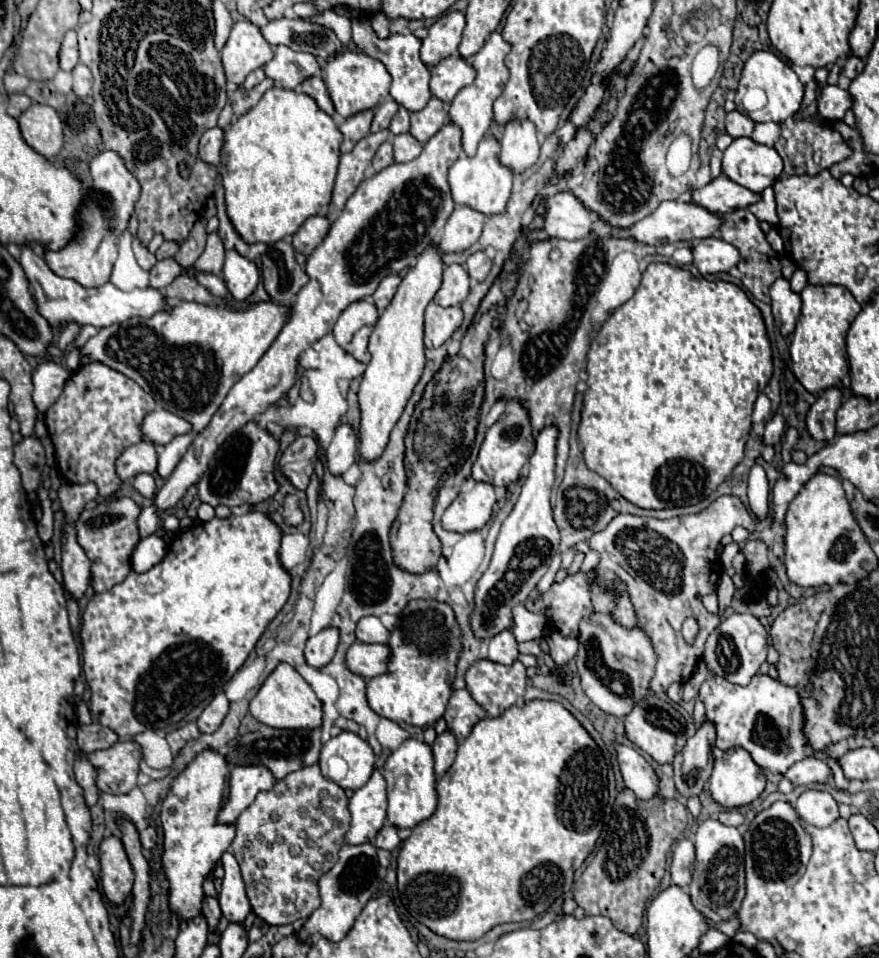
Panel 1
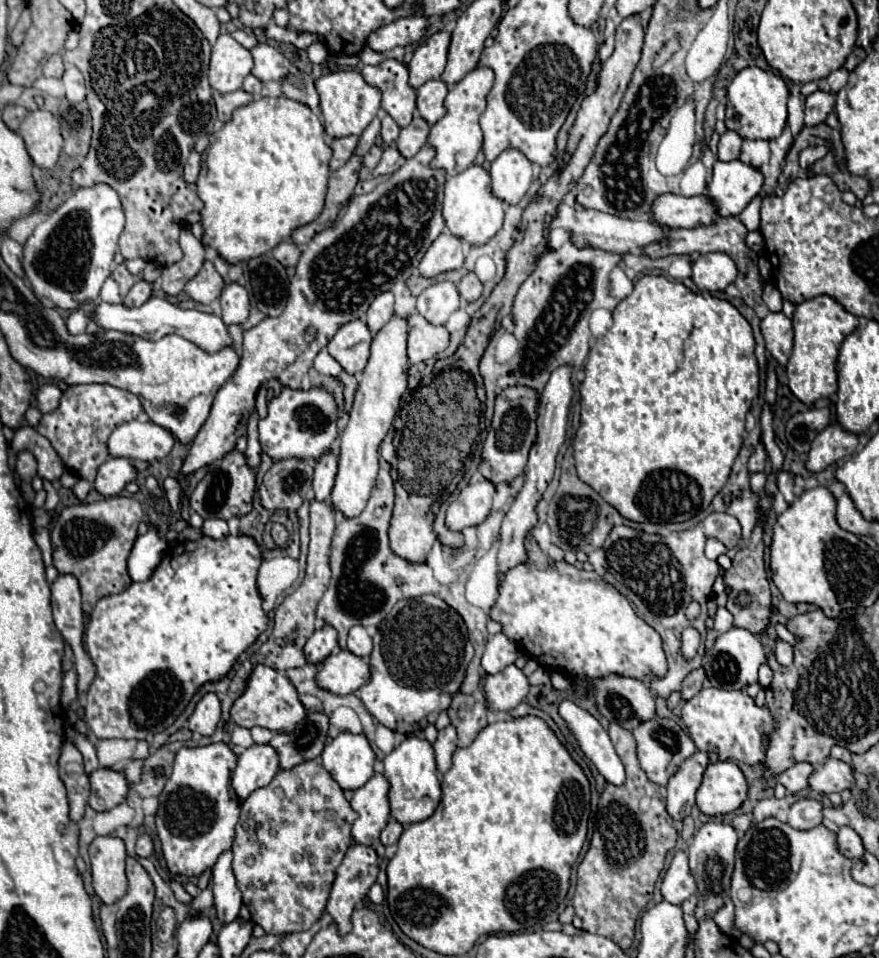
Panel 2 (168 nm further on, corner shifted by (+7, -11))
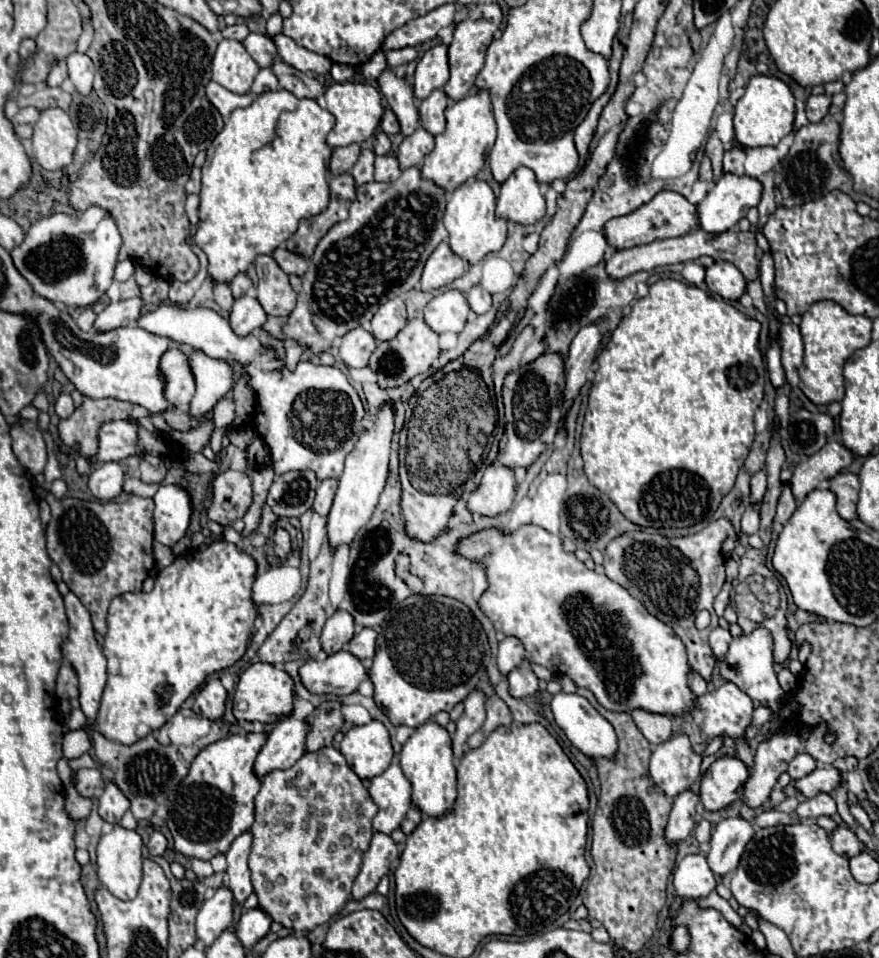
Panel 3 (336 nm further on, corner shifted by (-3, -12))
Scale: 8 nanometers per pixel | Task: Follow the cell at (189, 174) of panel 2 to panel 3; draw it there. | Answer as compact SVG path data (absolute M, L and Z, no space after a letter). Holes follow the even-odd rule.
M193 168L191 170L191 178L189 178L187 186L185 186L185 192L187 194L199 194L199 190L201 190L201 170Z

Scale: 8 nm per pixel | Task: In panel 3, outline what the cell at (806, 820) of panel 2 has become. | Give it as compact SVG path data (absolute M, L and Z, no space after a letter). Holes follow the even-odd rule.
M819 794L815 798L803 800L797 806L799 818L819 818L819 816L833 816L837 812L835 800L829 794Z

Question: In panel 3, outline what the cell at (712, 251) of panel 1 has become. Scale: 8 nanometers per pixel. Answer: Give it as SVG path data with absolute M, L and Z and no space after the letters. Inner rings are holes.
M715 262L707 268L707 288L725 300L739 300L745 294L747 280L731 262Z

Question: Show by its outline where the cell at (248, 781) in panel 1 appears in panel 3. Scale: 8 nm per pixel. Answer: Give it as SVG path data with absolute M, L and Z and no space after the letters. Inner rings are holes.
M293 716L279 720L257 756L255 774L265 776L271 770L291 768L305 754L305 738L309 732L311 726L305 720Z

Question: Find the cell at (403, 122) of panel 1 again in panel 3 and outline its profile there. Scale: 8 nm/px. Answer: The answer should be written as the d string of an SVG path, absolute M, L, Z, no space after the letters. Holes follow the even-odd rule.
M385 108L383 112L383 118L381 118L381 130L385 134L399 134L399 122L397 122L397 116L393 114L391 108Z

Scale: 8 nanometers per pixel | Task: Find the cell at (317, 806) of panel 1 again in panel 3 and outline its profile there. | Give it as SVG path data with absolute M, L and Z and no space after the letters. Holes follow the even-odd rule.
M335 746L307 752L295 766L265 774L255 798L255 822L251 826L253 848L249 854L251 880L259 906L275 922L297 934L311 932L315 926L329 922L351 898L353 880L359 874L363 854L373 836L371 820L375 814L377 806L371 802L367 788Z

